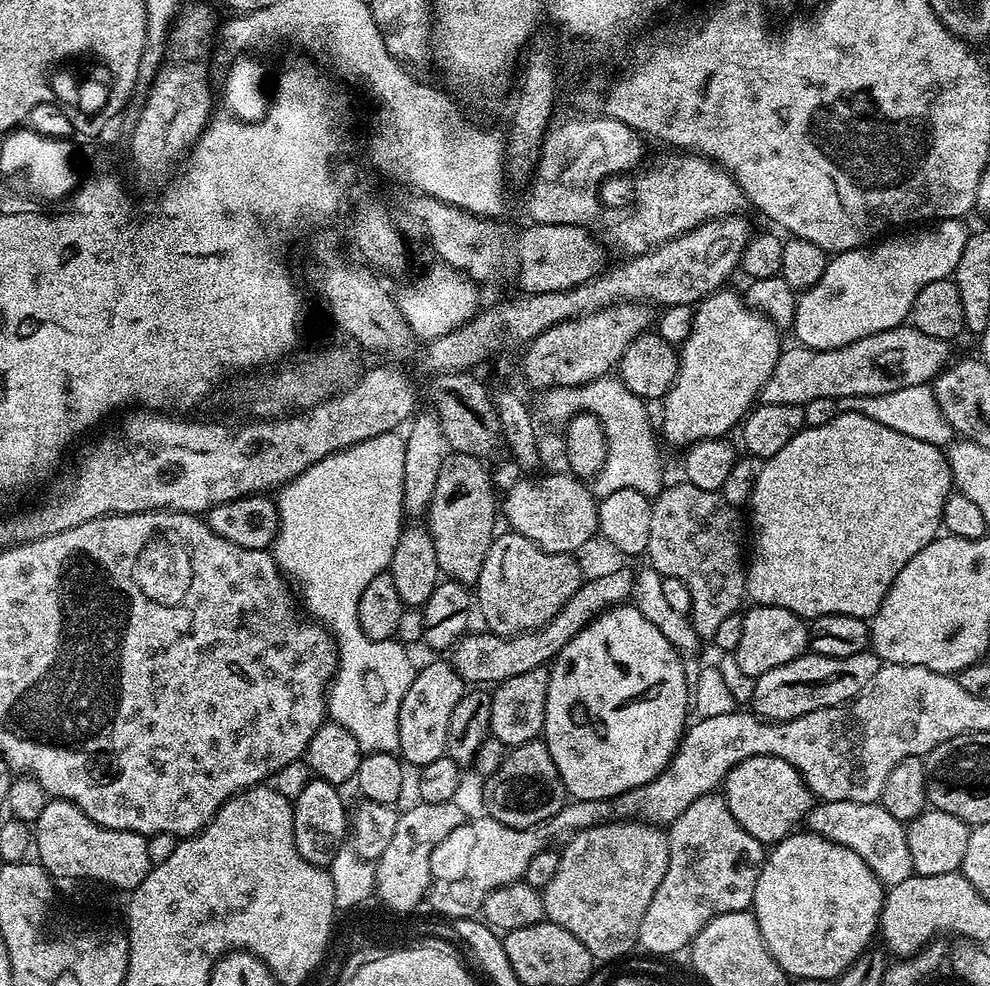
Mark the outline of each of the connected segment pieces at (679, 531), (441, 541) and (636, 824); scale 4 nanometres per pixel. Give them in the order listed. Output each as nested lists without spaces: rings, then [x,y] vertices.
[[[679,482],[661,487],[652,500],[650,514],[650,546],[647,563],[661,576],[678,578],[690,590],[690,619],[694,630],[702,638],[712,638],[718,626],[741,611],[740,603],[746,600],[746,524],[740,521],[741,509],[730,506],[719,492],[698,490],[698,486]]]
[[[452,452],[442,466],[432,501],[426,511],[426,527],[433,538],[441,573],[465,586],[475,585],[482,574],[482,562],[497,535],[498,496],[492,476],[479,456]]]
[[[609,820],[607,824],[582,830],[563,845],[558,871],[542,890],[544,915],[551,923],[562,926],[562,930],[570,930],[570,934],[590,950],[593,961],[616,960],[637,947],[638,926],[642,926],[642,917],[650,910],[654,890],[658,890],[662,878],[666,878],[667,865],[668,837],[657,825],[639,820]]]

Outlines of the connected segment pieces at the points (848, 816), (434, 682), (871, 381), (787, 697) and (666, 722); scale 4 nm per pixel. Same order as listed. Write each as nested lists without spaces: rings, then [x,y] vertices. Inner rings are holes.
[[[822,800],[813,803],[806,817],[806,828],[838,846],[846,846],[846,850],[854,850],[854,854],[858,854],[858,858],[870,866],[870,870],[885,886],[906,882],[906,878],[914,874],[910,846],[906,846],[908,829],[879,802],[871,804]]]
[[[436,658],[433,664],[417,671],[398,710],[399,755],[405,765],[416,764],[417,769],[422,769],[446,755],[446,730],[450,726],[450,713],[454,711],[458,698],[462,698],[465,691],[466,681],[456,673],[456,669],[447,659]]]
[[[911,326],[891,328],[858,342],[850,342],[834,350],[814,350],[803,346],[785,347],[758,397],[761,404],[798,404],[814,402],[814,398],[830,398],[839,402],[851,396],[881,396],[906,386],[928,384],[949,363],[949,341],[930,338]]]
[[[871,651],[850,654],[850,658],[805,654],[755,677],[750,708],[762,720],[793,720],[814,710],[836,708],[839,704],[847,704],[859,692],[865,692],[881,666],[882,662]]]
[[[632,602],[609,608],[603,616],[590,621],[578,634],[574,634],[574,638],[570,638],[570,642],[566,642],[566,646],[556,655],[548,673],[546,718],[542,739],[550,750],[550,758],[554,758],[554,766],[558,766],[564,791],[572,800],[610,800],[614,796],[629,792],[631,788],[642,788],[670,763],[672,755],[676,753],[676,747],[680,745],[680,737],[684,735],[686,721],[690,716],[690,680],[684,677],[683,663],[685,664],[685,661],[676,648],[666,642],[665,636],[651,622],[642,618],[642,614]]]

